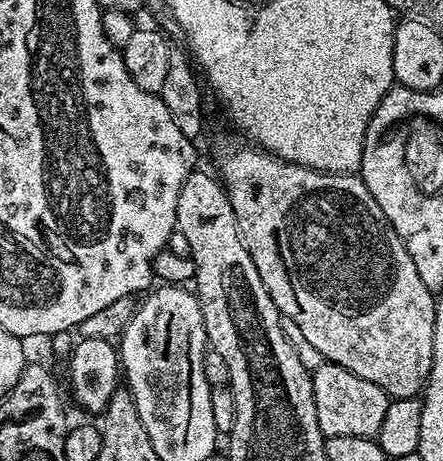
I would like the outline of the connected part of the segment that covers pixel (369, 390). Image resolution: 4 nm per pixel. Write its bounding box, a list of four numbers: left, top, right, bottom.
[311,362,389,438]

